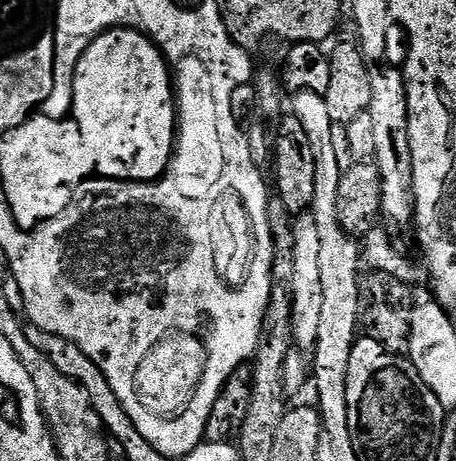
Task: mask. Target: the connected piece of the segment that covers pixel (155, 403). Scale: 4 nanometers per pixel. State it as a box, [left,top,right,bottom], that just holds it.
[133,336,207,416]

